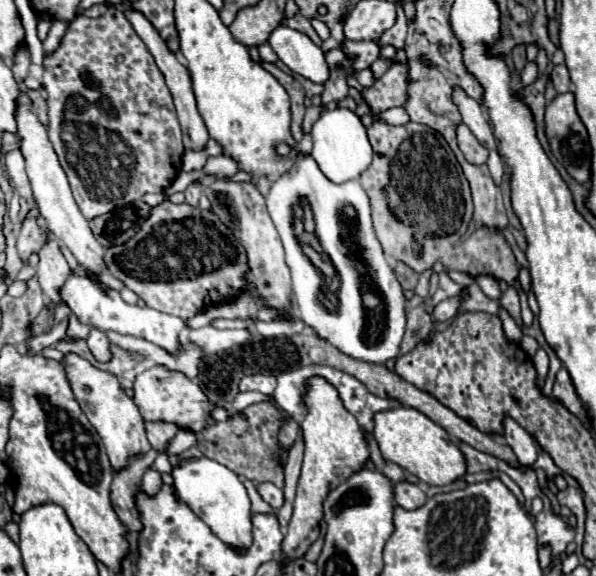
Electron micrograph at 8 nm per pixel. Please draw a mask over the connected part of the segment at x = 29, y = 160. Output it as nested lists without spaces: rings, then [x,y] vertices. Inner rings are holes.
[[[22,88],[20,96],[18,96],[18,112],[16,112],[16,122],[18,122],[18,138],[20,138],[20,150],[24,154],[26,160],[26,172],[32,184],[32,192],[34,192],[34,200],[40,208],[40,214],[44,216],[50,232],[76,256],[78,264],[86,268],[88,276],[92,280],[98,278],[100,272],[106,270],[106,262],[104,262],[104,250],[102,246],[96,242],[96,238],[92,236],[92,230],[88,226],[88,220],[80,214],[66,174],[56,158],[56,152],[52,150],[52,144],[48,142],[48,134],[46,128],[42,126],[42,122],[36,118],[34,110],[32,110],[32,100],[28,98],[26,90]]]

